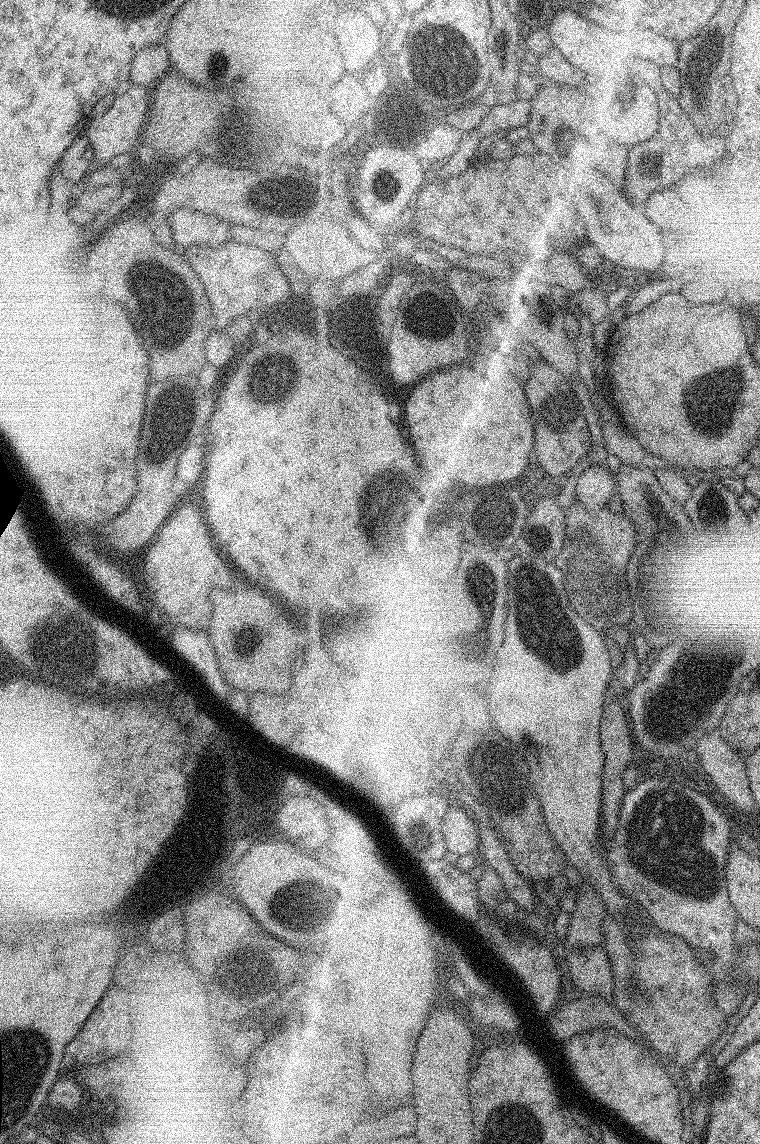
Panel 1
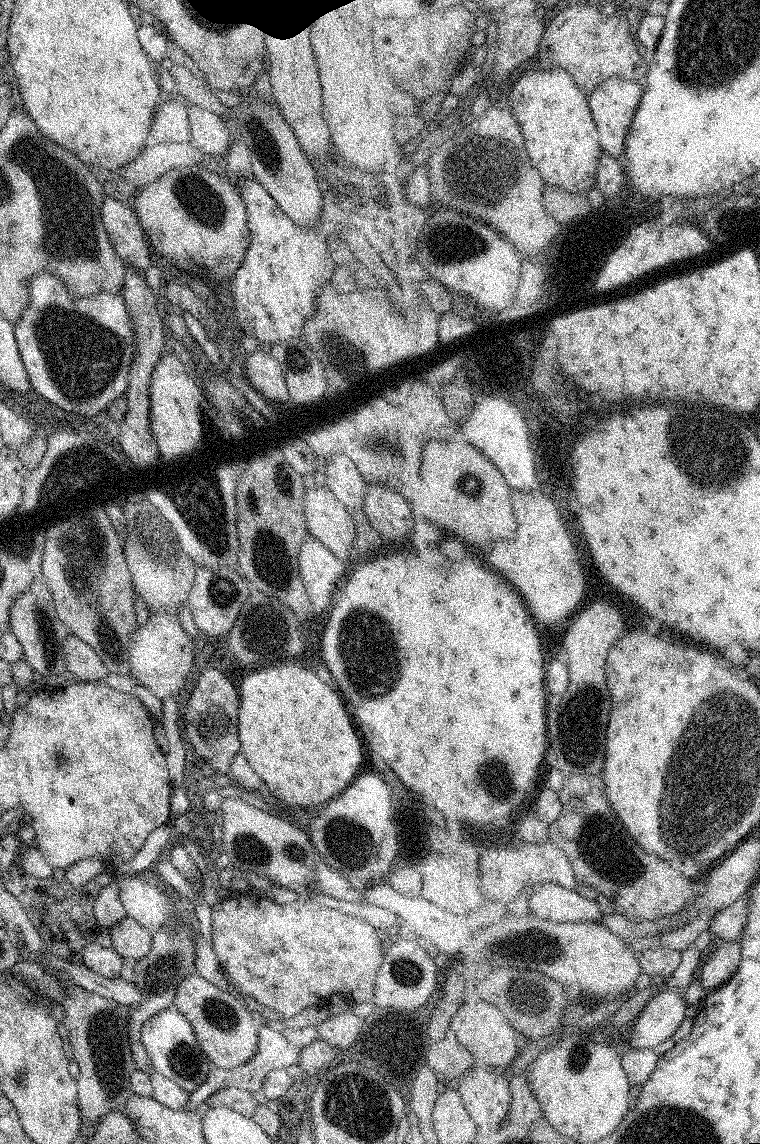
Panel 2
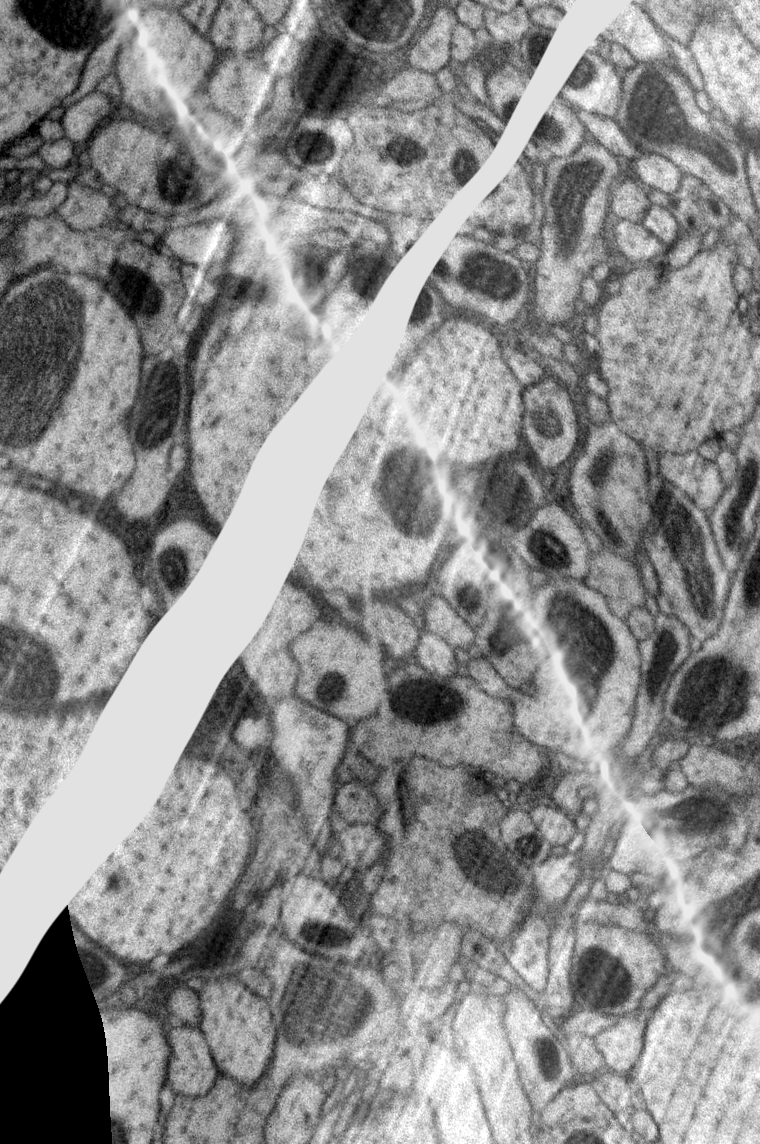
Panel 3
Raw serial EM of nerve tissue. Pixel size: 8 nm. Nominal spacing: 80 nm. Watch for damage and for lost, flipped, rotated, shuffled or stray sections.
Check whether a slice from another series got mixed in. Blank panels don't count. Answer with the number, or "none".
none

